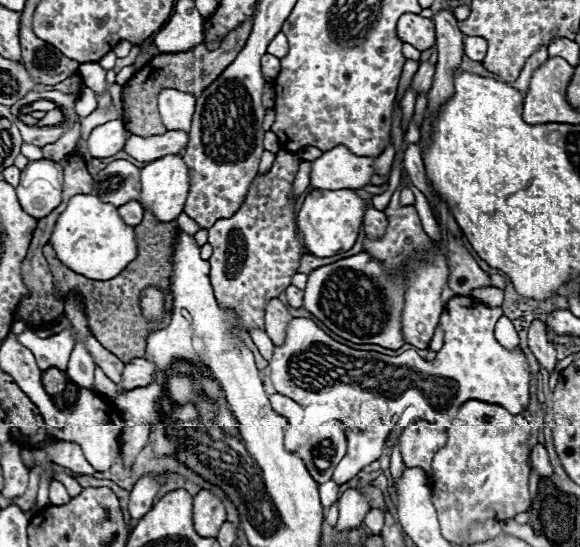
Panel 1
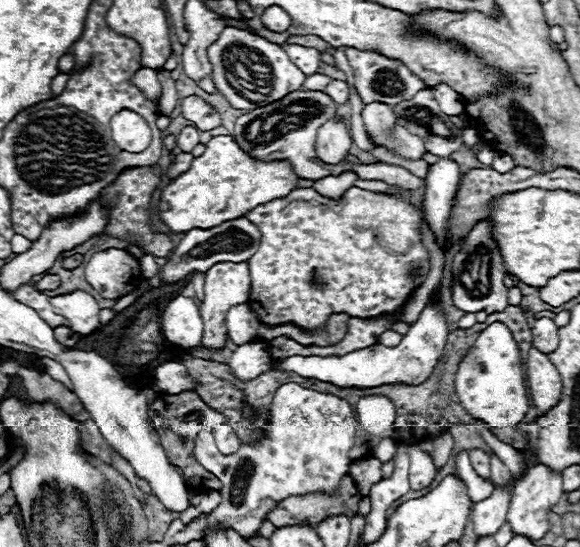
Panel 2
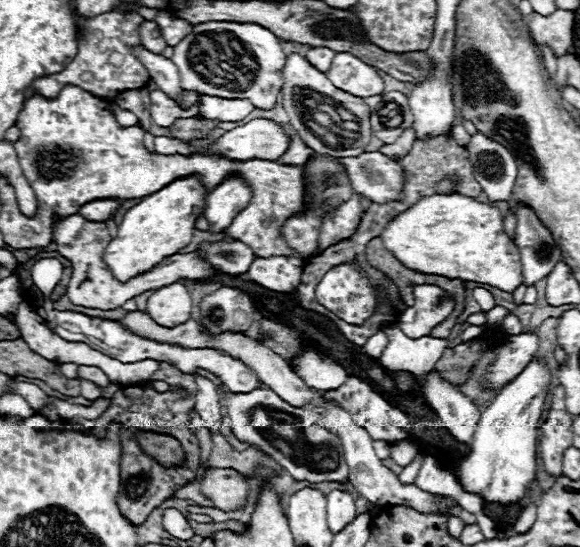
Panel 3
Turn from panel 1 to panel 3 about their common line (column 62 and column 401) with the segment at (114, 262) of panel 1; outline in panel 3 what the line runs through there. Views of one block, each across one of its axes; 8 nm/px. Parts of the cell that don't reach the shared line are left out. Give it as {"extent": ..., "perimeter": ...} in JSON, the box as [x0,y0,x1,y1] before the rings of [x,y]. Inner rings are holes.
{"extent":[380,194,522,292],"perimeter":[[[432,194],[416,204],[412,204],[408,210],[396,214],[388,226],[380,232],[384,248],[402,262],[402,266],[422,272],[422,274],[436,274],[444,278],[460,278],[466,282],[480,282],[490,284],[506,292],[514,292],[522,282],[522,266],[520,266],[520,254],[514,242],[504,234],[502,230],[504,220],[500,218],[500,212],[494,206],[480,204],[476,198],[468,198],[462,194]]]}

